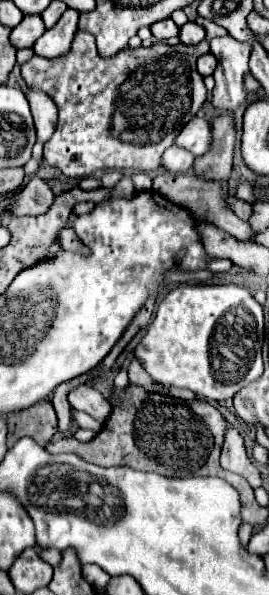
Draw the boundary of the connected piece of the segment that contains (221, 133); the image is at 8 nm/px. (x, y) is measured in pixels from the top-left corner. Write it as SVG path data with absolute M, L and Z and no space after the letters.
M221 112L213 120L213 148L209 154L195 158L193 170L207 180L227 180L231 174L235 150L235 120L233 114Z

